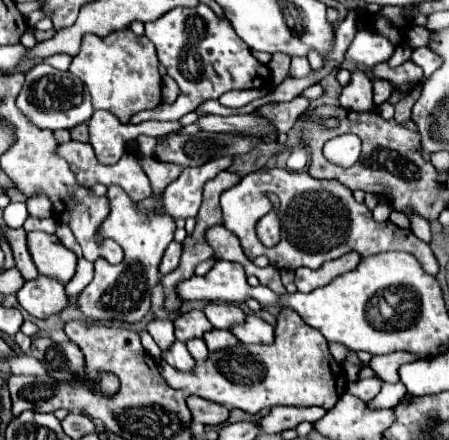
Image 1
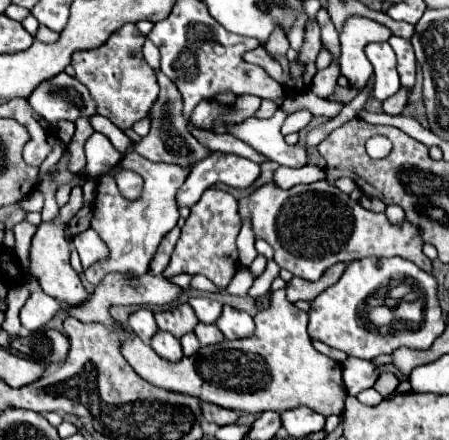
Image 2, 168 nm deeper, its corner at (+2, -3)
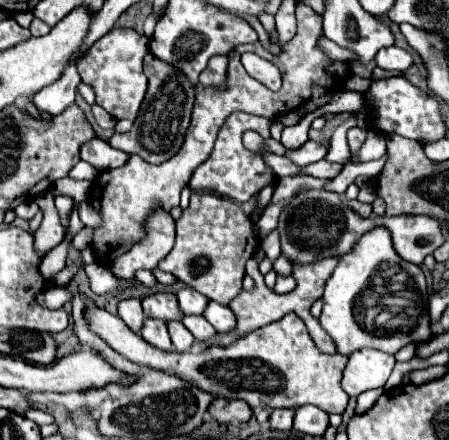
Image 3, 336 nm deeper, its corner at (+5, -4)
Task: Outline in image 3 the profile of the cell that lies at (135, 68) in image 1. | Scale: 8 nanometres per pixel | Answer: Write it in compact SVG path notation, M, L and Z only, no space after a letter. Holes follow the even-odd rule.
M115 28L97 44L93 44L89 54L77 64L81 80L95 90L95 102L101 104L101 108L105 108L117 120L137 118L139 106L147 92L147 78L143 74L143 58L147 52L149 38L137 34L135 30Z

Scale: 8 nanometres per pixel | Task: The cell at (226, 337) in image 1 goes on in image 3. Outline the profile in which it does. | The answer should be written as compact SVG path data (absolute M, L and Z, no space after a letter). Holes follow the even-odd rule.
M185 316L181 322L197 340L209 340L211 336L215 336L213 326L203 316Z

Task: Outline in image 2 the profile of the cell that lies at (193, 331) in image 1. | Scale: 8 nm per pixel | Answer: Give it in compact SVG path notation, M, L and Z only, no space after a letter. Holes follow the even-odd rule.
M188 303L172 309L172 311L162 311L156 313L156 323L162 331L172 333L176 339L180 339L182 335L186 335L188 331L194 331L194 327L200 323L196 319L196 313L192 311L192 307Z

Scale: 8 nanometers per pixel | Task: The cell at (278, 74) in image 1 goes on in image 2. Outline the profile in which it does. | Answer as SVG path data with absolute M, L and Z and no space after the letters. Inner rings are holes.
M278 27L272 35L270 35L270 39L268 39L268 45L264 45L266 47L266 51L274 57L274 55L286 55L286 51L288 51L288 39L286 39L286 35L284 35L284 31Z

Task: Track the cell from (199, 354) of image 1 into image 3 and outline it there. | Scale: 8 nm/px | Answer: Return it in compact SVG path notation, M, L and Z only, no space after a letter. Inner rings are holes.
M171 320L167 324L167 328L169 328L169 336L171 336L171 342L173 342L173 348L177 352L185 352L185 350L189 350L193 346L193 342L195 342L193 334L179 320Z

